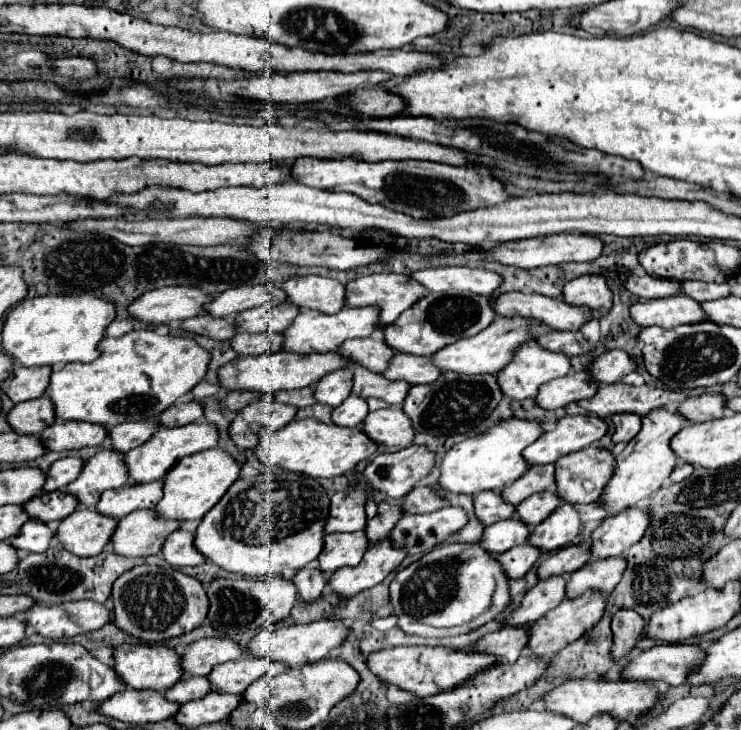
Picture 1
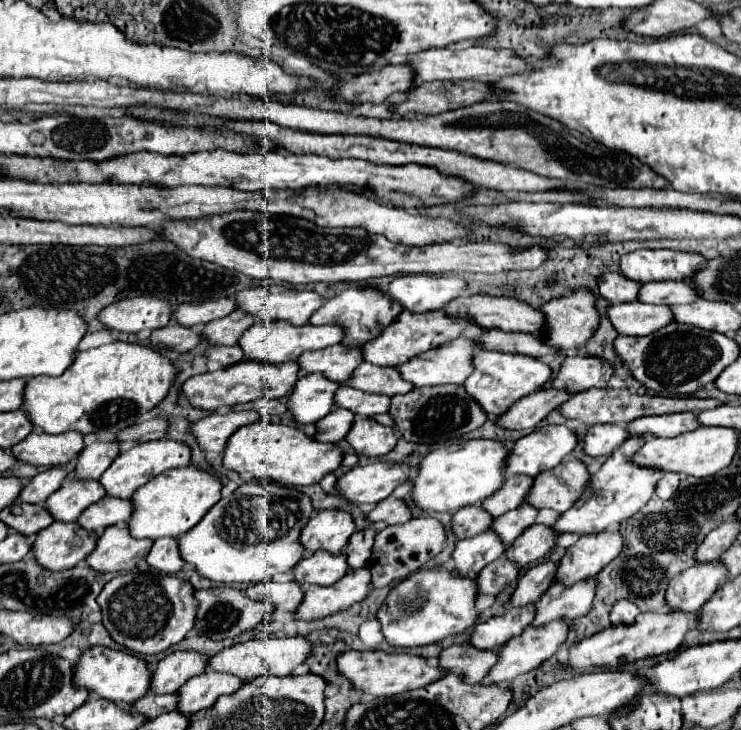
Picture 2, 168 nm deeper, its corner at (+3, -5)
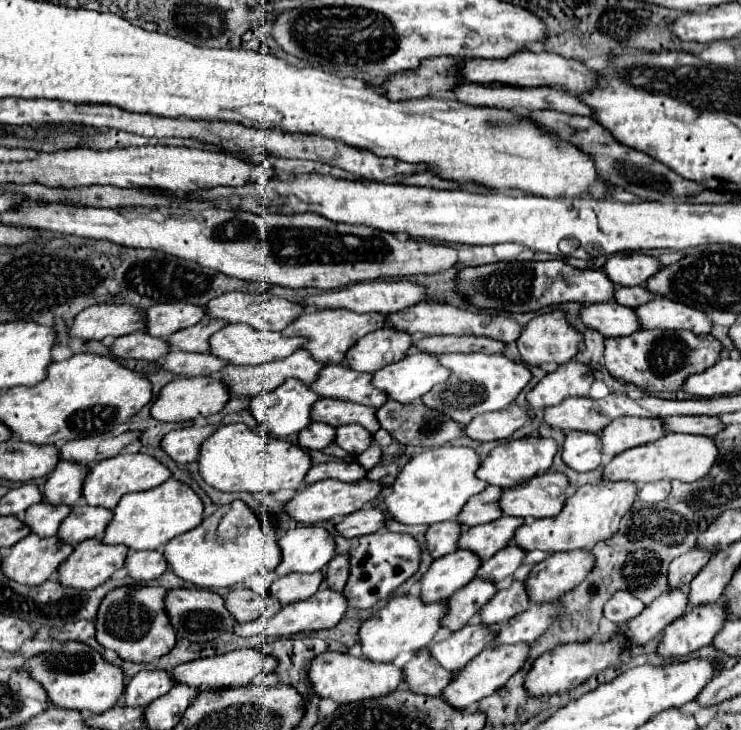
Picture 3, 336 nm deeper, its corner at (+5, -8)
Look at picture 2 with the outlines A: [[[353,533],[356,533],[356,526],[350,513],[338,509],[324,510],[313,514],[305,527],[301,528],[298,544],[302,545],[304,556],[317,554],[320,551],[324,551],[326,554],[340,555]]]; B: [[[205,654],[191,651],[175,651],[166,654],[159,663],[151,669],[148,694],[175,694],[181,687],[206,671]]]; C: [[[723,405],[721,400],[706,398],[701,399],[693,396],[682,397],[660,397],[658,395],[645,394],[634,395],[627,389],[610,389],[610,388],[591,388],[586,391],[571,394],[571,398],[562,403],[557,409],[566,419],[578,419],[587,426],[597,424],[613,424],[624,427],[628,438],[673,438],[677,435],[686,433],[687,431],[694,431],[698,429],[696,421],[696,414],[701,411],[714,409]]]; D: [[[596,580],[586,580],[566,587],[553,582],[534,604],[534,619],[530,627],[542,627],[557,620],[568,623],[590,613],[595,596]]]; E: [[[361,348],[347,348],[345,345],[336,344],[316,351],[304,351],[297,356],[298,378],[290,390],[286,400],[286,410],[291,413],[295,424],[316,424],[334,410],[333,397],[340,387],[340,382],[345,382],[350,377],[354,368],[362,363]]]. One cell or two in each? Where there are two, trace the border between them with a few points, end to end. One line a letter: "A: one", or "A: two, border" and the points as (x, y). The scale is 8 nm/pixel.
A: one
B: one
C: two, border (696, 413), (680, 411), (638, 416), (623, 426)
D: one
E: two, border (298, 376), (317, 372), (338, 383)

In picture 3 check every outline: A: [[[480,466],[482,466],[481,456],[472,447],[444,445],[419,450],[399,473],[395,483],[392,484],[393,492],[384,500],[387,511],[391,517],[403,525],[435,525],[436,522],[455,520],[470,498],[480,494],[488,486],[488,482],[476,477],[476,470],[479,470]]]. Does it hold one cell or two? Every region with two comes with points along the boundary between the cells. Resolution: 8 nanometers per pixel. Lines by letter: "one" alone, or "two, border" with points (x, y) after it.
A: one

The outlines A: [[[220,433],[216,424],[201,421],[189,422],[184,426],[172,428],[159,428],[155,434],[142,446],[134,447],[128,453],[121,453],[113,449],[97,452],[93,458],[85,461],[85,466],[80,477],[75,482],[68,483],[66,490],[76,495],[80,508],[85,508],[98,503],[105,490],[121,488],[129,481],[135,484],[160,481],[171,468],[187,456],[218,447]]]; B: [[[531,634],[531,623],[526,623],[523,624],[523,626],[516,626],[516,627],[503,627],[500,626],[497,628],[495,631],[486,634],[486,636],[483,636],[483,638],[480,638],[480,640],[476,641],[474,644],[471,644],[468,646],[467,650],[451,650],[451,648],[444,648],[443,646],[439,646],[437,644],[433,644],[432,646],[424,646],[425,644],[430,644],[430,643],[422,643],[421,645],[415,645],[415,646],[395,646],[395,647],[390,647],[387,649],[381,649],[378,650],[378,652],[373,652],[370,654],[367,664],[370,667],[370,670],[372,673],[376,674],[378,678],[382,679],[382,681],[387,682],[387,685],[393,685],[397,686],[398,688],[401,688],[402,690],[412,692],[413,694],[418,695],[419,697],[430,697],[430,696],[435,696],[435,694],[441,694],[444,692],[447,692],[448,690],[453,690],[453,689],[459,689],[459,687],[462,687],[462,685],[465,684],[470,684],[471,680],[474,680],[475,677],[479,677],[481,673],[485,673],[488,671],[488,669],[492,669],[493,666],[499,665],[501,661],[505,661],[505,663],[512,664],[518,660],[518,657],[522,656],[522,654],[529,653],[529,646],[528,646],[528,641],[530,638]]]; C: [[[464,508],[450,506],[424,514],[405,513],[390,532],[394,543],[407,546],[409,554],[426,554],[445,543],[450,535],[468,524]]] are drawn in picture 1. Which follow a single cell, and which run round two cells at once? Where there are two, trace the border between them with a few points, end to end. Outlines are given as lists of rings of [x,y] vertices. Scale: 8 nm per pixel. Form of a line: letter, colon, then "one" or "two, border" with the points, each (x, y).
A: two, border (125, 453), (123, 455), (124, 464), (127, 467), (131, 480)
B: two, border (467, 649), (494, 653), (501, 660)
C: one

